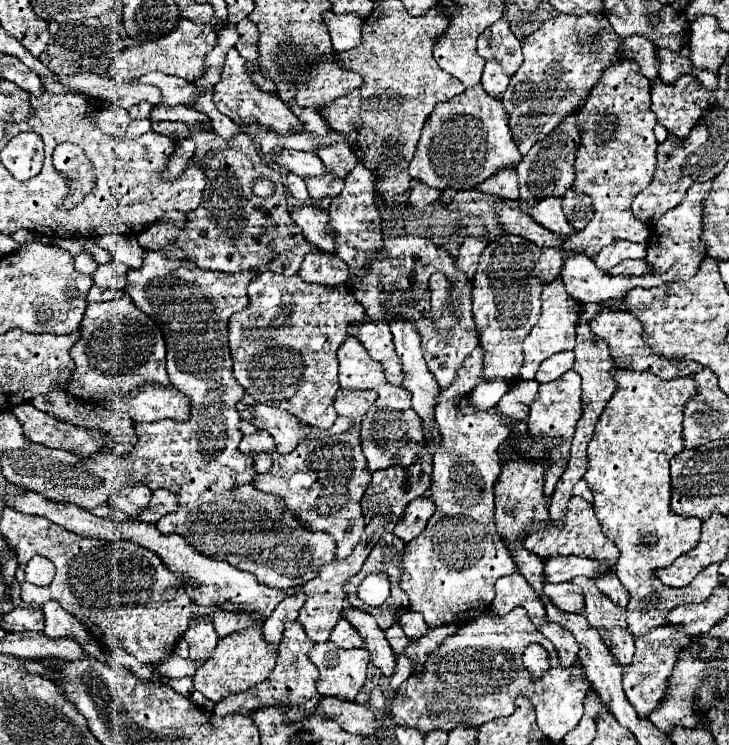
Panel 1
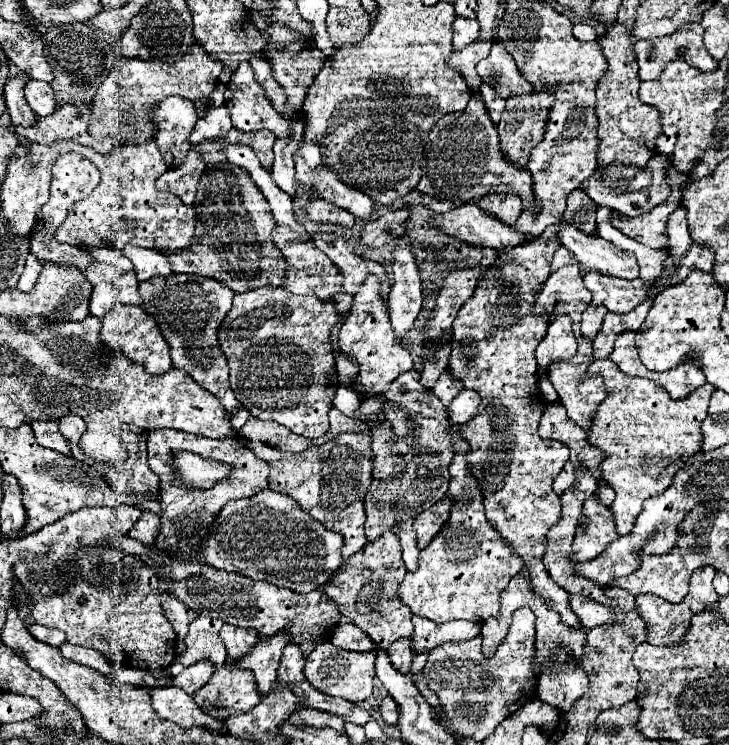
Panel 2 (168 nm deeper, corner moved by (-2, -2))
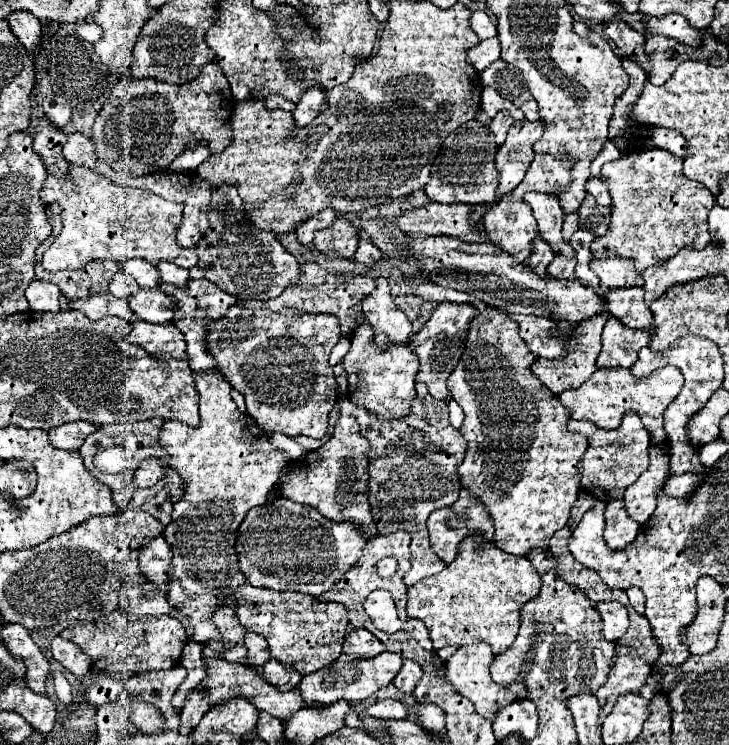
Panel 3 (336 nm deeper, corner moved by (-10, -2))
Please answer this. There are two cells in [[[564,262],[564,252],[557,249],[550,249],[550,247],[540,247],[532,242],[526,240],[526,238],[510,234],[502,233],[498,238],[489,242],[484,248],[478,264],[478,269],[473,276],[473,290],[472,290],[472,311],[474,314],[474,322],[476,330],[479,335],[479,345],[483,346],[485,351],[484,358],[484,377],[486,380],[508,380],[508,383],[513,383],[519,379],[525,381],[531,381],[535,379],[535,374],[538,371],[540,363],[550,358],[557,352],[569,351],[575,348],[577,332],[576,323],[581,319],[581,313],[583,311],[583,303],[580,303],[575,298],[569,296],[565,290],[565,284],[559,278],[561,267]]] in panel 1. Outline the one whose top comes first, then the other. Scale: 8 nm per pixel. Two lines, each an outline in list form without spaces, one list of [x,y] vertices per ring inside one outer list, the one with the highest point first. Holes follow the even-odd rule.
[[[502,233],[484,248],[473,276],[472,311],[479,335],[479,345],[485,351],[486,380],[519,380],[524,363],[523,342],[541,315],[541,286],[559,277],[564,252],[540,247],[526,238]]]
[[[559,277],[542,283],[541,286],[541,315],[538,323],[532,327],[523,342],[524,363],[520,367],[519,379],[531,381],[535,379],[540,363],[557,352],[569,351],[575,348],[577,332],[576,323],[581,319],[583,303],[569,296],[565,284]]]

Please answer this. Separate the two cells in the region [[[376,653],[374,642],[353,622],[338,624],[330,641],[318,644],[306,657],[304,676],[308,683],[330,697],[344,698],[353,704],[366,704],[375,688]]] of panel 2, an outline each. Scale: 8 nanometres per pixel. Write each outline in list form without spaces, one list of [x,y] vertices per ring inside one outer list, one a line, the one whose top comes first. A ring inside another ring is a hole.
[[[349,621],[345,624],[338,624],[330,642],[342,650],[350,652],[372,652],[375,651],[374,642],[367,636],[364,631],[353,622]]]
[[[330,641],[324,642],[318,644],[313,652],[306,657],[306,664],[303,668],[304,676],[316,690],[330,697],[340,697],[353,704],[364,705],[367,698],[372,696],[372,691],[375,688],[376,657],[375,651],[366,653],[350,652],[334,646]]]

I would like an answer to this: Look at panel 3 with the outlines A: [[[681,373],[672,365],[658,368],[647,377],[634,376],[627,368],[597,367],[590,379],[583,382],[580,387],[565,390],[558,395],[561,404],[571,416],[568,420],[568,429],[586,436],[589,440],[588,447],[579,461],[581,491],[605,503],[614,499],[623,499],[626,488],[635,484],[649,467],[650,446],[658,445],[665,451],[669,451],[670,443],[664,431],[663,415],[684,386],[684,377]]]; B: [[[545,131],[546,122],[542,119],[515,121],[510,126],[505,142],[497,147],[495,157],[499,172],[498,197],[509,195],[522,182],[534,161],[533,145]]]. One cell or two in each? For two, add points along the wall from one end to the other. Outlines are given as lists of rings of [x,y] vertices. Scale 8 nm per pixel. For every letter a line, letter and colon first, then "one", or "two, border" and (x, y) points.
A: two, border (571, 419), (586, 420), (597, 427), (613, 429), (630, 410), (640, 419), (651, 444)
B: one

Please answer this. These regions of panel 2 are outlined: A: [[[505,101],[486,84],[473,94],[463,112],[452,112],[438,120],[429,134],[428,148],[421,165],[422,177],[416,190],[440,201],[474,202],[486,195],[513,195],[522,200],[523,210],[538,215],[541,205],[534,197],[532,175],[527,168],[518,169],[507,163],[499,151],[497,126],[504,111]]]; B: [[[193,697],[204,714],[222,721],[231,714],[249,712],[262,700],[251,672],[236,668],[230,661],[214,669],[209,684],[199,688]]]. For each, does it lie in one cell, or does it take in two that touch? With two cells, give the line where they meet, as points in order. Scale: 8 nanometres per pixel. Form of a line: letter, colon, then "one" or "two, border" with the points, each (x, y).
A: two, border (479, 93), (489, 120), (496, 127)
B: one

